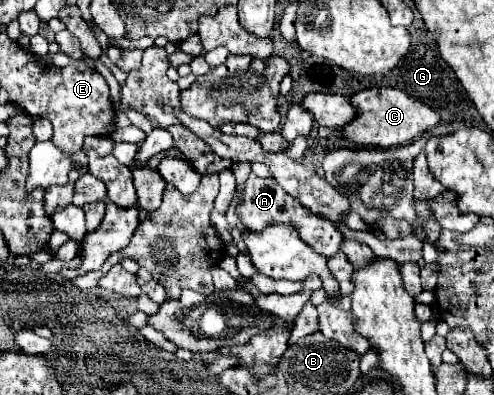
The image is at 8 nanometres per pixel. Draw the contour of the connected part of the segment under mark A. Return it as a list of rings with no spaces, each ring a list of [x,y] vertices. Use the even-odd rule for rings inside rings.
[[[250,173],[250,177],[244,183],[244,189],[240,193],[242,203],[238,205],[236,213],[240,217],[240,225],[246,231],[262,231],[272,223],[288,223],[292,225],[300,239],[310,245],[316,253],[324,255],[324,257],[332,257],[340,251],[340,241],[342,241],[342,233],[336,229],[336,225],[320,215],[314,215],[308,207],[304,207],[298,199],[294,199],[292,195],[288,195],[274,179],[260,179],[254,173]]]

